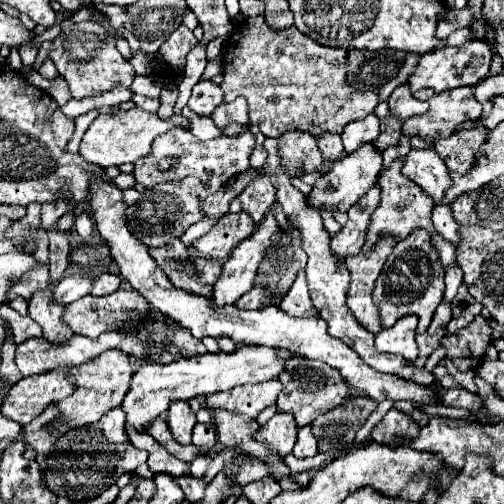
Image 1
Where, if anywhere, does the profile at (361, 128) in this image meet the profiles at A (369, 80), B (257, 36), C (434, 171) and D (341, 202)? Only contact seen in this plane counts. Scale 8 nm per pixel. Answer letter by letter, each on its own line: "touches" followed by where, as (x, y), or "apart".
A: apart
B: touches (353, 121)
C: apart
D: touches (359, 147)

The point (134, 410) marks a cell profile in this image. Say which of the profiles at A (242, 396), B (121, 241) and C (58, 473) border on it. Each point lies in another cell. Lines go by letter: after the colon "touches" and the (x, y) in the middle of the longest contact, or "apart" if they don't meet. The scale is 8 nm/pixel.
A: touches (240, 385)
B: touches (261, 345)
C: touches (123, 412)

